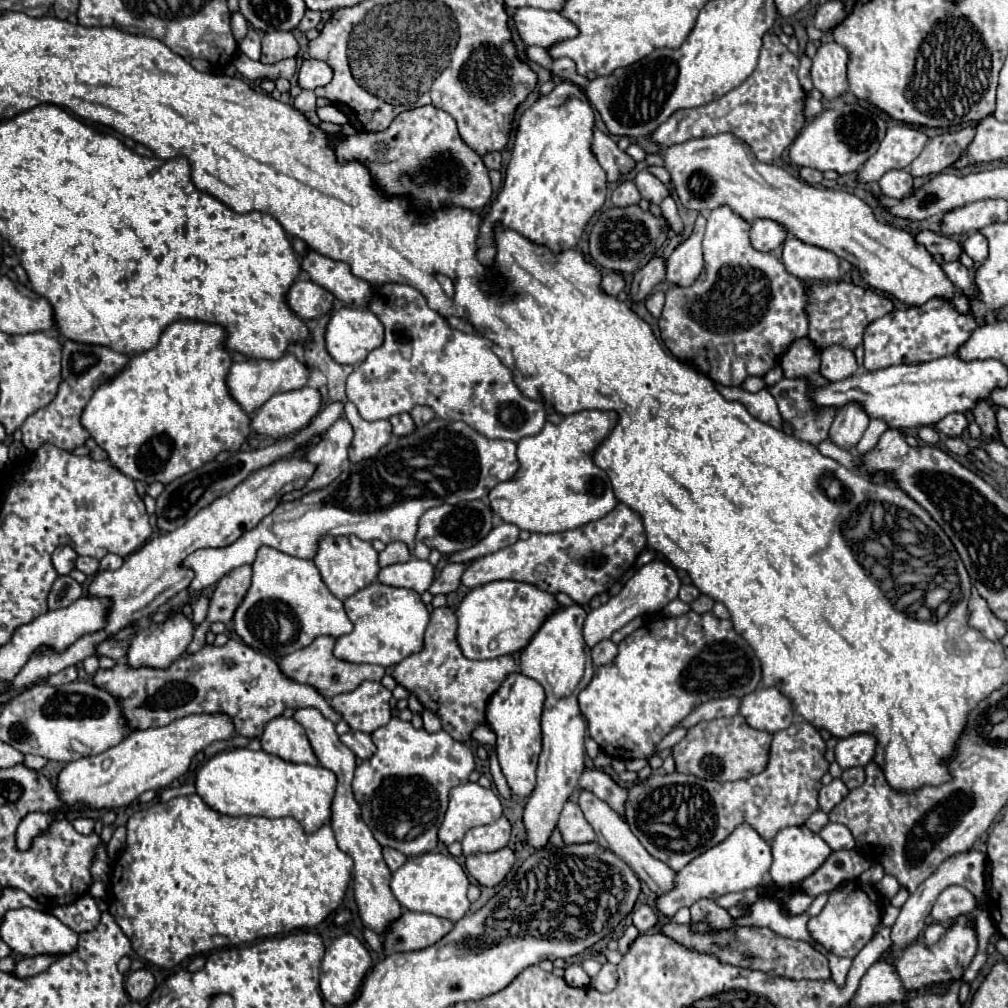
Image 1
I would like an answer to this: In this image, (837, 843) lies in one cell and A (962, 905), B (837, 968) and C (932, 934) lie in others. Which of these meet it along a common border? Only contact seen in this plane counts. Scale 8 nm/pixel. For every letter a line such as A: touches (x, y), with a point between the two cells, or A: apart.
A: apart
B: apart
C: apart

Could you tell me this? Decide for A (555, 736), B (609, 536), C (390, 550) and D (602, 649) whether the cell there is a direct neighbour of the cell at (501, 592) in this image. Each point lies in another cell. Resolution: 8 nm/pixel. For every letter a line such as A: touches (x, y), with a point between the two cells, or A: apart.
A: touches (539, 627)
B: touches (516, 581)
C: apart
D: apart

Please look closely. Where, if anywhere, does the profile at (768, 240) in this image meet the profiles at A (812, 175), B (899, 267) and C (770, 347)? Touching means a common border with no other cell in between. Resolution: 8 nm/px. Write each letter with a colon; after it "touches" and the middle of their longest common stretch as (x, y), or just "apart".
A: apart
B: touches (772, 221)
C: touches (752, 245)

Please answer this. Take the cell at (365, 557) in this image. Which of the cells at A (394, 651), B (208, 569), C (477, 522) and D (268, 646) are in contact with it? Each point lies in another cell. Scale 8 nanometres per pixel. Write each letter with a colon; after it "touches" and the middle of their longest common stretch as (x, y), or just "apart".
A: touches (360, 589)
B: touches (338, 535)
C: apart
D: touches (324, 582)

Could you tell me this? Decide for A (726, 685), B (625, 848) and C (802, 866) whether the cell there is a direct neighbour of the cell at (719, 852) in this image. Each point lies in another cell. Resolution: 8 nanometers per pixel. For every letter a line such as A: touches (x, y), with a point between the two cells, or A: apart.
A: apart
B: touches (669, 889)
C: touches (772, 858)

